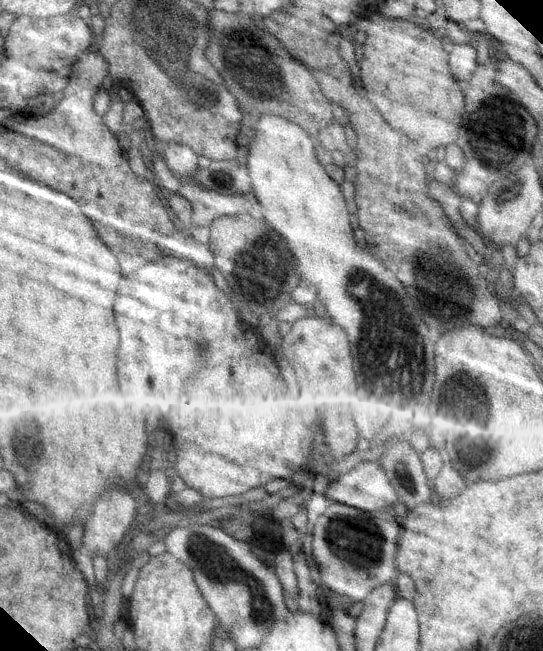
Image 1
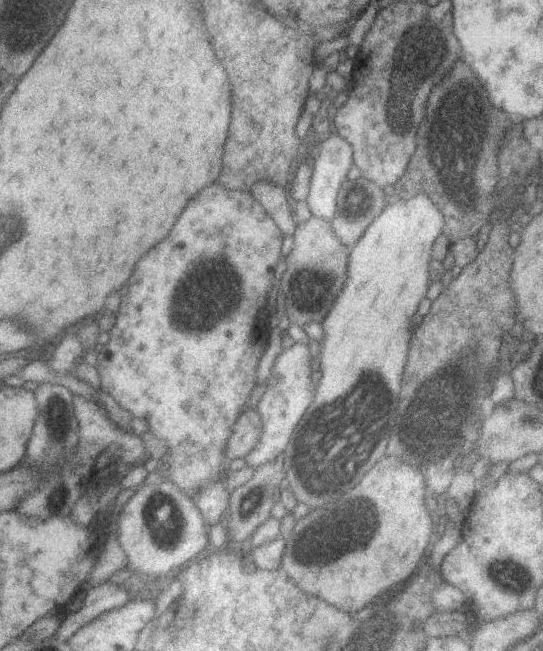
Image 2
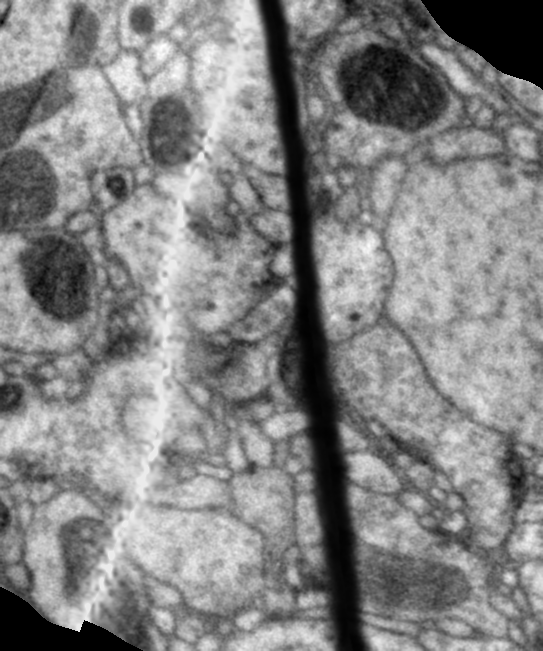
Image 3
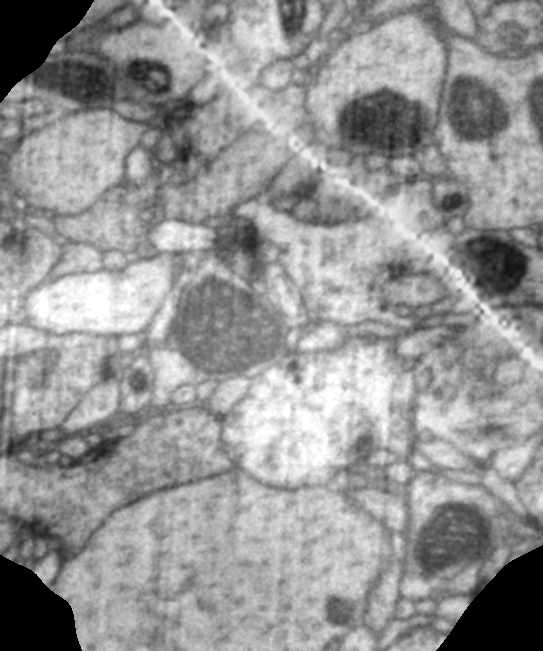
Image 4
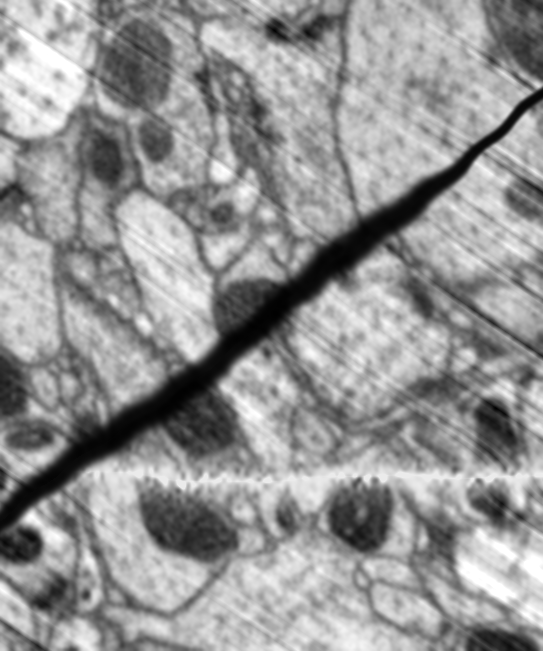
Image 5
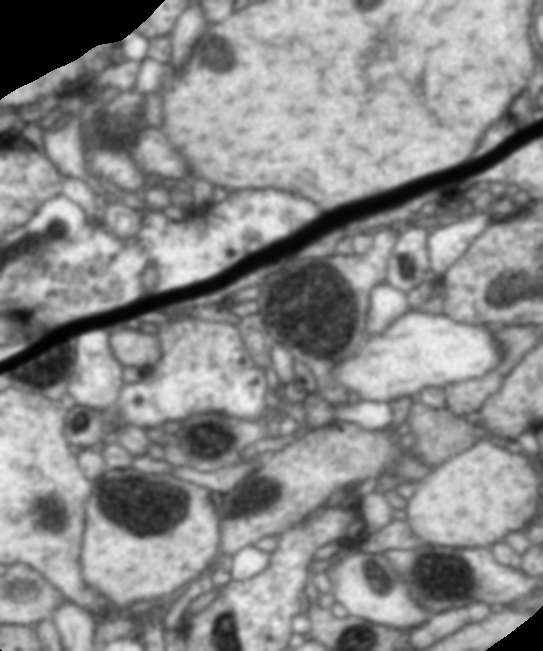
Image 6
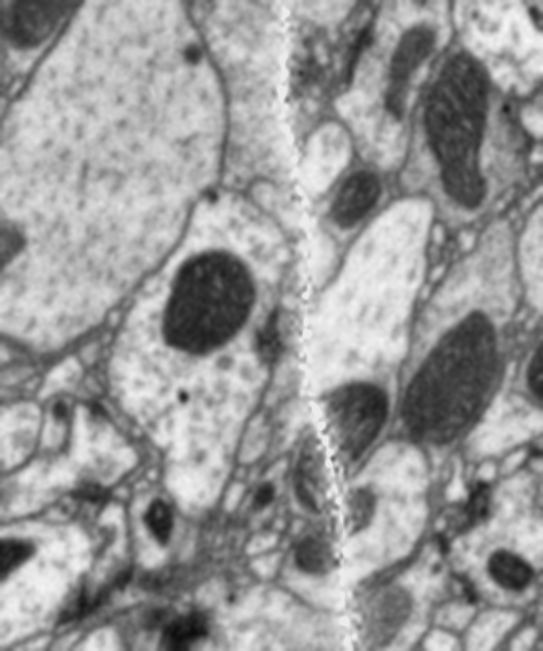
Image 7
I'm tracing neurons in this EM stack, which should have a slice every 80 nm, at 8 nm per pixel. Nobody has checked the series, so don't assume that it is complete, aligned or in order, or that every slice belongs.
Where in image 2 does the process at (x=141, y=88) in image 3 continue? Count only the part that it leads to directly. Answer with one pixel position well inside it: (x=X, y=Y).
(x=114, y=636)

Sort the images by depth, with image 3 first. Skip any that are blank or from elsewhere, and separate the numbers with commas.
3, 4, 6, 5, 1, 2, 7

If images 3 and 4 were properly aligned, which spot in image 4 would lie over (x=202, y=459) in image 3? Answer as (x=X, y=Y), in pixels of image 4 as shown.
(x=170, y=188)

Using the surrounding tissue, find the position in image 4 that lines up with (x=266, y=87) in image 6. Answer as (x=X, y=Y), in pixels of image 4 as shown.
(x=299, y=579)

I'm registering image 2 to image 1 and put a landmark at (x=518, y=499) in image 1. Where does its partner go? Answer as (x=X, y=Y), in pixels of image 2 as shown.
(x=305, y=617)

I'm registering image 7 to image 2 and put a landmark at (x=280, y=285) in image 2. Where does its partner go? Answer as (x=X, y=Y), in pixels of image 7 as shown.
(x=285, y=295)

